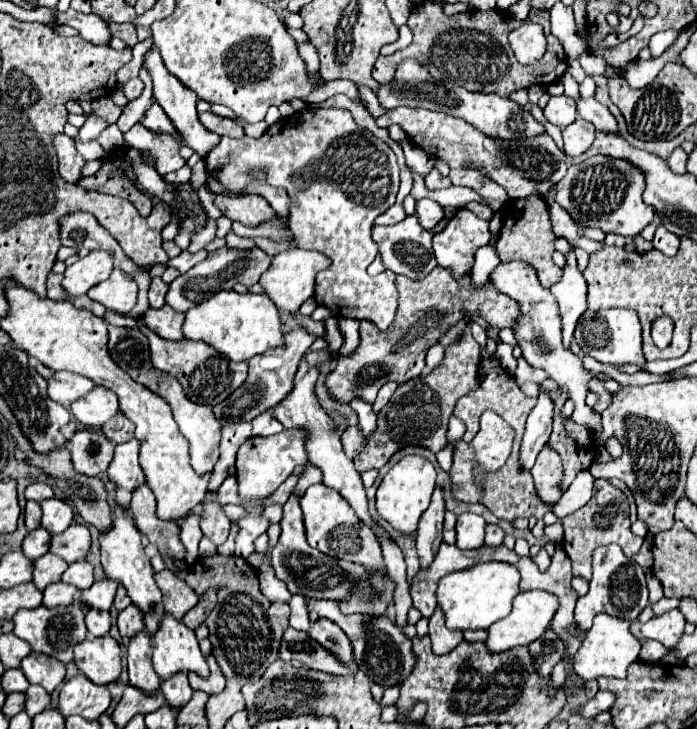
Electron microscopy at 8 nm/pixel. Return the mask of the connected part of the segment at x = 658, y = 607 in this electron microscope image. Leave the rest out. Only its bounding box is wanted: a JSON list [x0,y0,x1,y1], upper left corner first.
[651,597,679,615]

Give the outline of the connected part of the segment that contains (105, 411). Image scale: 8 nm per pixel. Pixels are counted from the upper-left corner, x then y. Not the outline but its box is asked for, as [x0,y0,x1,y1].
[71,385,119,427]

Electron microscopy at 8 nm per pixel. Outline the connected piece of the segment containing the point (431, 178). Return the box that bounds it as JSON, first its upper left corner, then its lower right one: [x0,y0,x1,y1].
[425,169,449,191]

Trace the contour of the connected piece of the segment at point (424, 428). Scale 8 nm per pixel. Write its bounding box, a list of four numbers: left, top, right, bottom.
[353,325,481,473]

